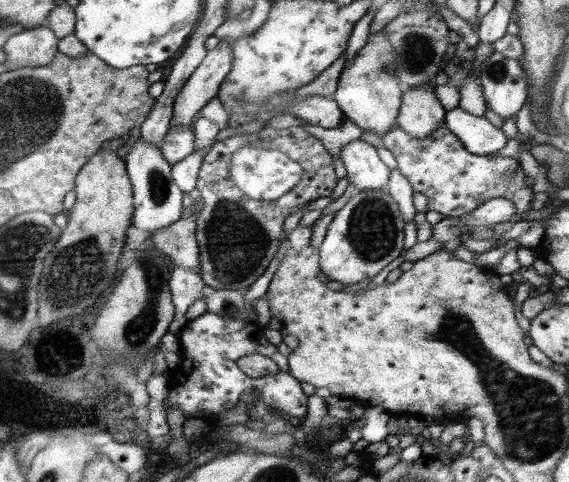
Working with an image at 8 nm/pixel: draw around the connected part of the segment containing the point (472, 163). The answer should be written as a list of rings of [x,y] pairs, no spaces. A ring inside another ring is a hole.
[[[394,124],[392,130],[382,136],[381,144],[383,144],[397,160],[397,169],[408,179],[412,185],[414,192],[421,192],[428,198],[428,210],[436,210],[444,217],[459,219],[463,214],[472,212],[487,200],[504,197],[511,200],[515,206],[515,215],[506,222],[495,224],[494,226],[485,226],[484,228],[467,228],[466,232],[470,237],[476,239],[500,238],[505,232],[508,232],[512,226],[522,220],[520,216],[531,207],[532,195],[535,194],[532,187],[526,185],[526,174],[522,170],[518,156],[508,157],[491,157],[493,154],[483,154],[482,156],[472,154],[466,150],[463,142],[446,127],[446,124],[440,125],[428,138],[414,138],[407,132],[400,129],[398,124]]]

